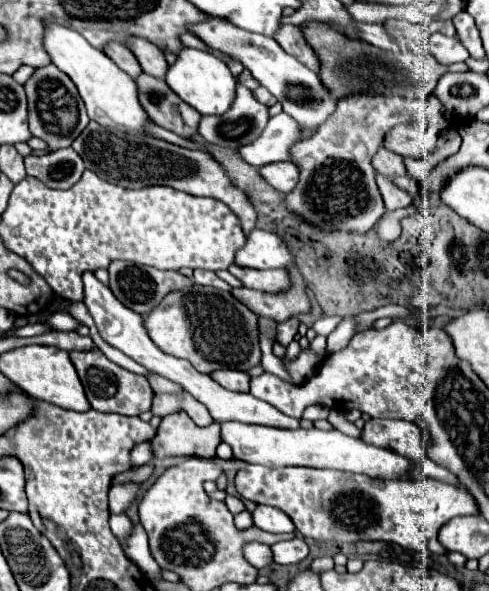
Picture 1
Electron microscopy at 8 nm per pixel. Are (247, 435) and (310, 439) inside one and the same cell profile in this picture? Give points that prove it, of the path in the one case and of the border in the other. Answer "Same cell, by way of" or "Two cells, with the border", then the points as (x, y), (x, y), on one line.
Same cell, by way of (289, 450)

